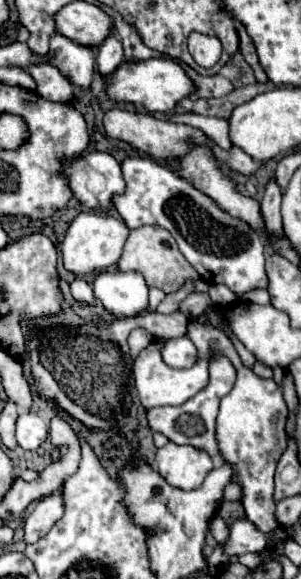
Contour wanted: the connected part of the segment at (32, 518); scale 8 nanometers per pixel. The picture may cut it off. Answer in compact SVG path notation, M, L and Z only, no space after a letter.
M60 493L40 499L36 509L24 521L24 543L30 545L30 543L36 543L38 539L42 539L52 529L52 525L62 517L62 513L64 513L64 509L62 509Z

